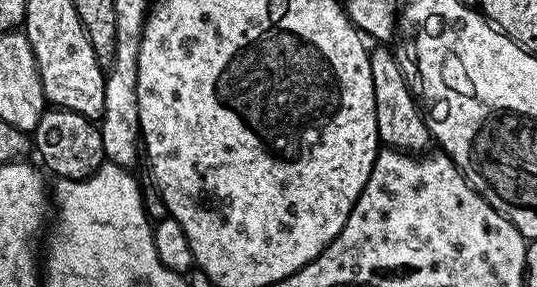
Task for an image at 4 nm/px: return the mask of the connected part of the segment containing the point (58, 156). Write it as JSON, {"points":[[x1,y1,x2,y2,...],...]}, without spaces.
{"points":[[48,108,40,116,40,124,32,132,32,146,42,157,41,165,54,173,55,179,71,178,79,182,92,176,104,161,104,145,99,123,92,118,80,116,80,112]]}

